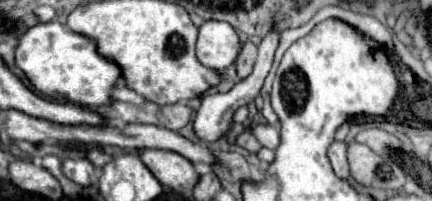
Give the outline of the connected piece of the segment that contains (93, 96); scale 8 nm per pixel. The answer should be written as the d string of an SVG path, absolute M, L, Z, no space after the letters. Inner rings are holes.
M59 22L37 24L29 28L17 46L17 66L25 72L29 82L43 96L55 100L69 100L79 106L107 106L111 104L111 92L123 78L119 64L103 58L97 52L95 40L67 30Z

